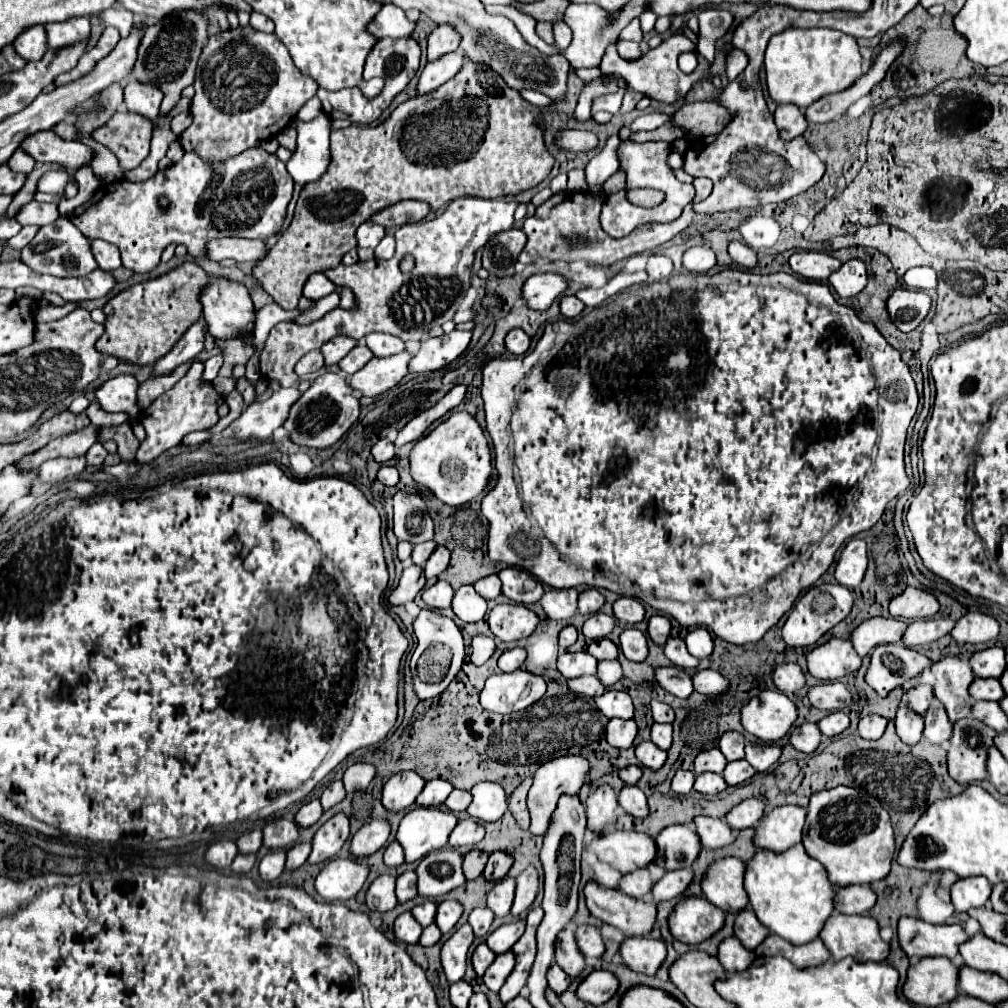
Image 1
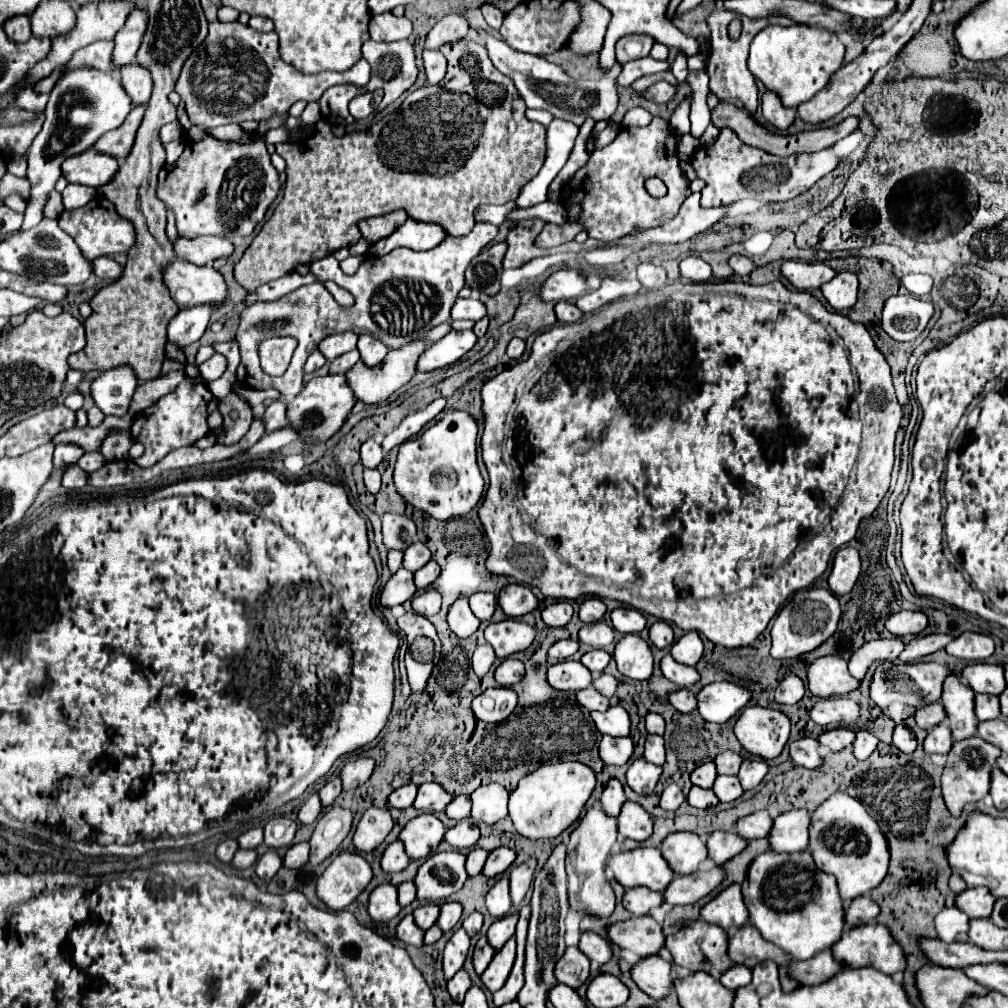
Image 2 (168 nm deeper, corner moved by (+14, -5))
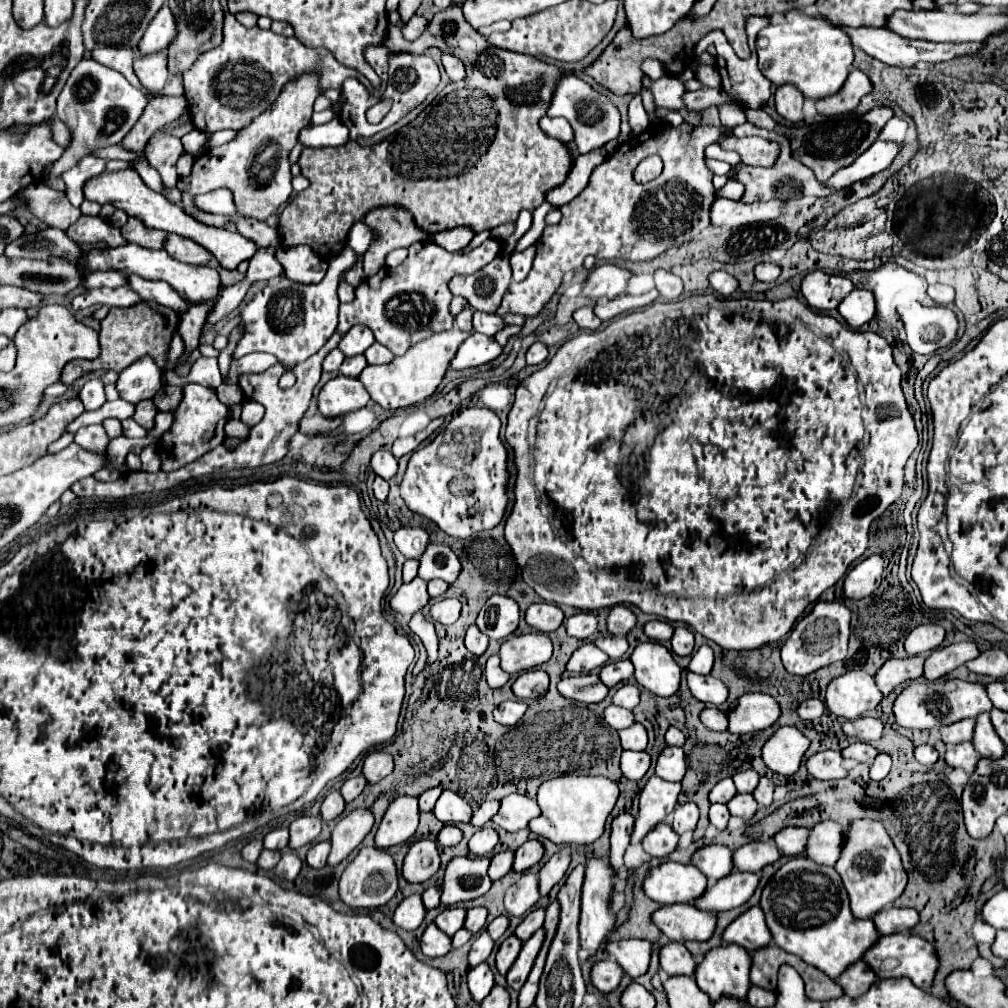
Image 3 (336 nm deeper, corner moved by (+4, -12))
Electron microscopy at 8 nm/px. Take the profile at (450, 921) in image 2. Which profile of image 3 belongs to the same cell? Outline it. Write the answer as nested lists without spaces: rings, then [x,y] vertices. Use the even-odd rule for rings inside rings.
[[[470,908],[466,912],[466,924],[464,924],[464,928],[468,932],[472,932],[472,934],[480,932],[486,926],[486,914],[488,914],[486,908]]]

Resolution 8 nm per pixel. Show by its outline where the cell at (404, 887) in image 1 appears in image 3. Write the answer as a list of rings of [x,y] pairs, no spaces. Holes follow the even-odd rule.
[[[434,886],[434,888],[428,888],[422,892],[422,904],[424,908],[436,908],[440,904],[440,888]]]

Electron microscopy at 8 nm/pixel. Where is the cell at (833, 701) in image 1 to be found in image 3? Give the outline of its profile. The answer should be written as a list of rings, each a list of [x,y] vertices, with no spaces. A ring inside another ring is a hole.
[[[862,716],[858,720],[846,720],[842,724],[842,730],[846,736],[854,736],[854,738],[860,738],[864,742],[872,742],[872,740],[878,740],[882,736],[882,722],[878,718],[872,718],[872,716]]]

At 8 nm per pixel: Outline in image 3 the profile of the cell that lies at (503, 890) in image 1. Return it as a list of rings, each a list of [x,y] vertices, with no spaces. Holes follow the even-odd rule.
[[[524,872],[522,878],[506,892],[504,906],[510,916],[524,916],[538,902],[538,878],[534,872]]]

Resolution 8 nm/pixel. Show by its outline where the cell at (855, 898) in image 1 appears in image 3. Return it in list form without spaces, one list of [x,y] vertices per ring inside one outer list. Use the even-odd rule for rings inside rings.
[[[882,908],[882,912],[878,912],[878,916],[872,918],[878,934],[886,936],[886,934],[894,934],[894,932],[908,932],[916,922],[918,922],[918,912],[912,908]]]

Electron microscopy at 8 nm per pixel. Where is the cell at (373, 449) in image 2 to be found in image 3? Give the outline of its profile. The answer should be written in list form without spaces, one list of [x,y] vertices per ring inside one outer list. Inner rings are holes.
[[[378,450],[378,452],[374,452],[374,456],[370,460],[370,468],[384,480],[390,480],[398,470],[398,460],[392,456],[392,452]]]

